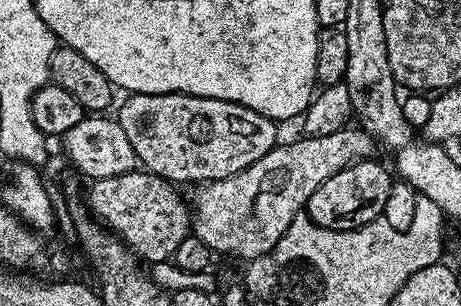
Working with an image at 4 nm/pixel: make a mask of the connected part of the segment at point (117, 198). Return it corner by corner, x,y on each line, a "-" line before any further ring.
148,171
96,179
89,189
87,208
111,233
116,233
142,262
168,261
175,247
191,233
191,209
177,194
178,186

